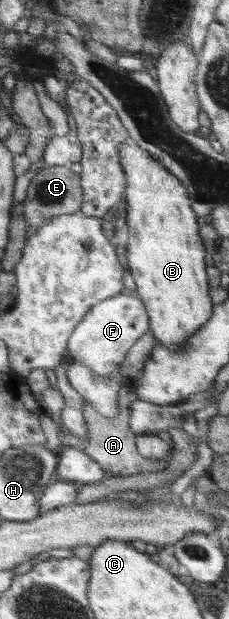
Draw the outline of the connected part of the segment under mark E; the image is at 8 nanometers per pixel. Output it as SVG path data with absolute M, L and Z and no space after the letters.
M69 165L43 166L38 169L34 179L34 182L28 186L26 197L22 201L22 212L24 212L27 226L39 228L58 215L80 212L80 207L84 203L80 176L73 172Z

